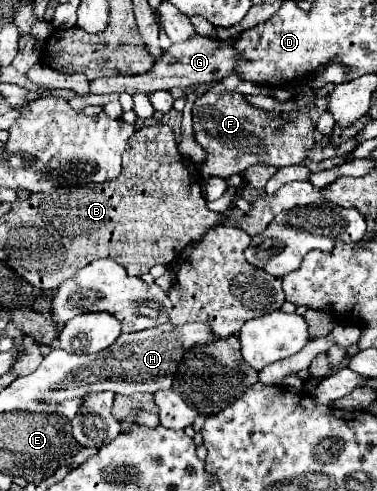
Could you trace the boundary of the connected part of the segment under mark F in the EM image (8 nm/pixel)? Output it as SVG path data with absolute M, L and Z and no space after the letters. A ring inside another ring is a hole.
M215 83L211 91L201 95L193 105L193 133L195 141L209 153L203 163L203 177L231 177L245 171L251 165L265 163L275 167L297 165L307 159L305 153L313 147L315 125L303 115L295 121L283 121L281 117L269 119L263 109L249 105L243 95L225 93L221 83Z

